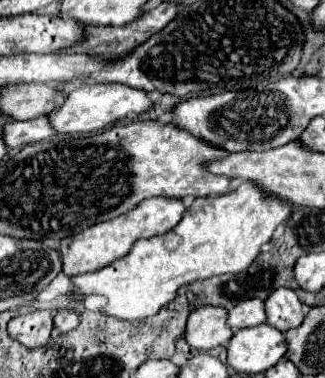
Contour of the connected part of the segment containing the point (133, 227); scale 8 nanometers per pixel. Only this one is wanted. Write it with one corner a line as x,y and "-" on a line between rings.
163,196
147,198
137,208
133,208
131,212
127,212
123,216
95,224
87,230
81,230
75,236
63,238
61,248
59,248
59,254
63,260
63,274
67,274
67,276
89,274
89,272
109,266
111,262
127,256
131,246
135,244
135,240
159,236
159,234
165,234
171,228
175,228
177,222
183,218
183,212
185,212
185,204
181,198
163,198

